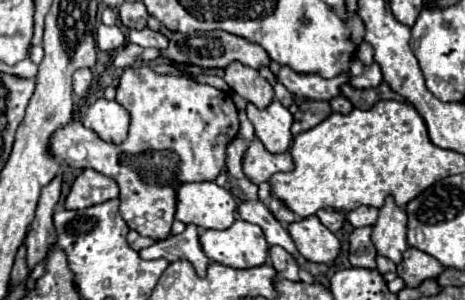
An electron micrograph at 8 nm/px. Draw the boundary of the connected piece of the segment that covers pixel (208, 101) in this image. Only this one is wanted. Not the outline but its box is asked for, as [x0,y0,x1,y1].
[48,64,238,240]

